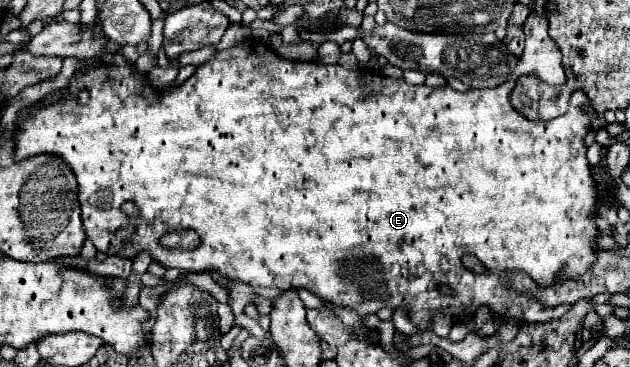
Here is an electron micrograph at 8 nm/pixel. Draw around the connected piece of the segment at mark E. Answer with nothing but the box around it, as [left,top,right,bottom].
[16,40,600,332]

